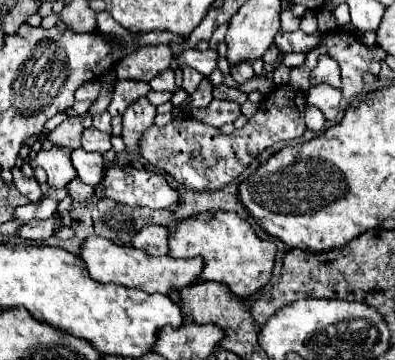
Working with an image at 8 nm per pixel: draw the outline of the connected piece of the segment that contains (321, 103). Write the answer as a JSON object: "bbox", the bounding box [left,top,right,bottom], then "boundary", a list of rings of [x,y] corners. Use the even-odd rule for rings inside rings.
{"bbox":[306,83,342,121],"boundary":[[[320,83],[320,85],[312,85],[306,93],[306,101],[316,105],[328,121],[334,121],[338,117],[338,107],[340,107],[340,99],[342,99],[342,93],[340,89],[332,87],[332,85],[326,85],[326,83]]]}

